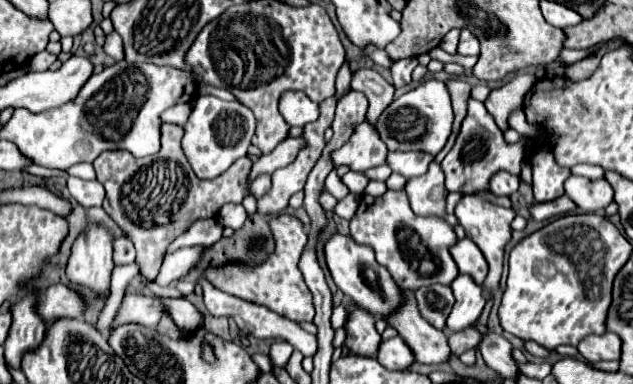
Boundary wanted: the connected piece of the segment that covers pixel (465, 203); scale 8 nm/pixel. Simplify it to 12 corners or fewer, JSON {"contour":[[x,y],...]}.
{"contour":[[463,197],[455,215],[489,263],[485,289],[499,285],[513,209]]}

